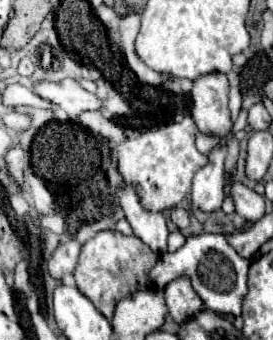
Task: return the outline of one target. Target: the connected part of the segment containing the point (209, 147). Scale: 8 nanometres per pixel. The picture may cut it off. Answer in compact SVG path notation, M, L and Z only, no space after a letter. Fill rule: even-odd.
M197 133L197 149L201 151L201 153L211 153L213 149L217 149L217 145L221 143L221 139L217 137L217 135L209 135L209 133Z

